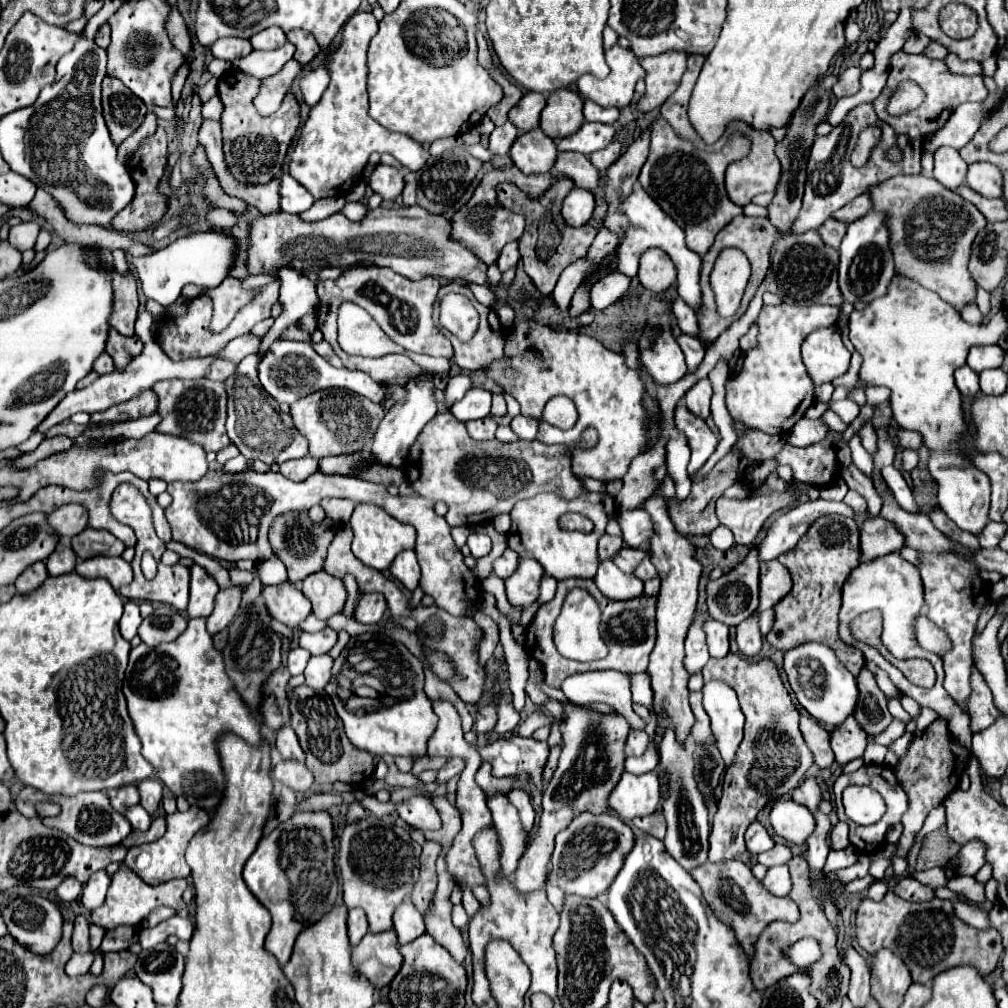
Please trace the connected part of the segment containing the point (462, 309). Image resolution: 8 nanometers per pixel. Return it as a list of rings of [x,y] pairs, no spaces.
[[[449,293],[439,303],[439,323],[457,339],[469,341],[475,335],[475,307],[465,295]]]

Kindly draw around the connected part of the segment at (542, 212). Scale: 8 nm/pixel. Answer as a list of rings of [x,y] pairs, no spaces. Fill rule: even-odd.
[[[561,177],[559,181],[555,181],[539,199],[529,199],[525,193],[521,193],[519,187],[511,185],[511,183],[501,183],[497,185],[497,203],[515,203],[511,205],[517,213],[521,213],[527,219],[527,227],[523,237],[519,239],[519,251],[521,251],[521,261],[525,265],[525,273],[533,279],[535,287],[541,293],[551,293],[553,291],[553,283],[557,283],[559,273],[571,265],[573,261],[581,259],[587,255],[587,249],[591,247],[597,229],[595,227],[571,227],[563,221],[561,211],[559,211],[559,197],[565,197],[571,189],[575,187],[573,179],[569,177]],[[555,227],[559,231],[559,241],[555,243]]]

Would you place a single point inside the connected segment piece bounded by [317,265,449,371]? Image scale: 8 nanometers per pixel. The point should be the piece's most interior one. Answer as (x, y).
(402, 307)

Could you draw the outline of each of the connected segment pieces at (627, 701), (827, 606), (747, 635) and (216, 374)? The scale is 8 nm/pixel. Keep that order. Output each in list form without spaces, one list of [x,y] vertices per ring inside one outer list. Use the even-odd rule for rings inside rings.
[[[595,671],[595,673],[577,673],[563,681],[561,691],[571,703],[607,703],[617,713],[625,715],[633,729],[643,729],[641,717],[631,709],[631,681],[629,675],[621,671]]]
[[[843,515],[821,517],[799,539],[797,547],[779,555],[777,559],[789,569],[791,579],[793,579],[793,589],[775,605],[775,625],[771,633],[765,637],[769,645],[779,651],[789,651],[807,641],[823,643],[829,649],[833,649],[837,659],[851,673],[857,675],[865,665],[865,657],[859,649],[845,645],[837,635],[837,627],[839,627],[837,615],[841,609],[841,587],[847,575],[853,571],[853,567],[857,567],[861,561],[857,523]]]
[[[759,611],[737,625],[737,645],[745,657],[753,657],[761,651],[763,635],[759,631]]]
[[[219,357],[217,361],[211,363],[211,367],[209,367],[209,375],[207,375],[207,377],[213,379],[213,381],[225,381],[229,375],[235,373],[235,369],[237,369],[237,363]]]

